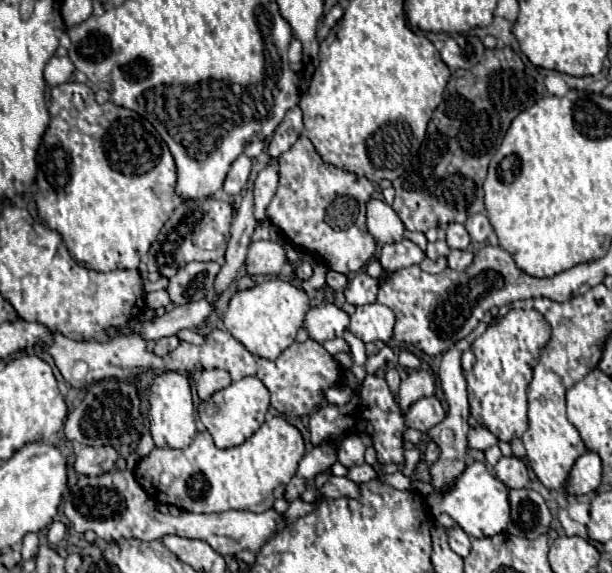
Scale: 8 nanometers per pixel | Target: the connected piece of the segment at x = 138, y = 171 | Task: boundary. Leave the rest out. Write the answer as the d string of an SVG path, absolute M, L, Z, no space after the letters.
M73 81L53 87L48 110L49 127L37 151L35 183L39 193L35 202L39 217L47 223L49 229L63 237L67 251L79 265L93 271L137 269L141 253L145 255L149 251L161 227L171 217L173 209L181 203L181 199L175 195L177 175L167 145L151 129L147 129L139 113L119 107L113 101L99 105L95 101L93 89L85 83Z

